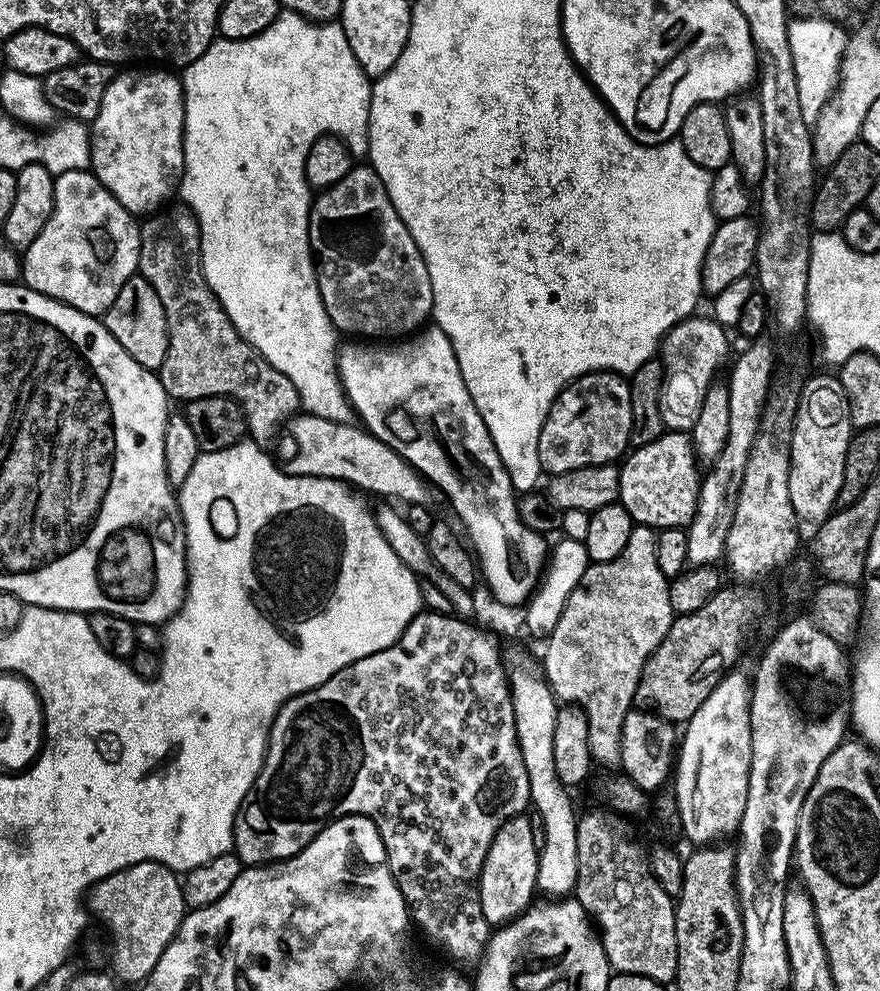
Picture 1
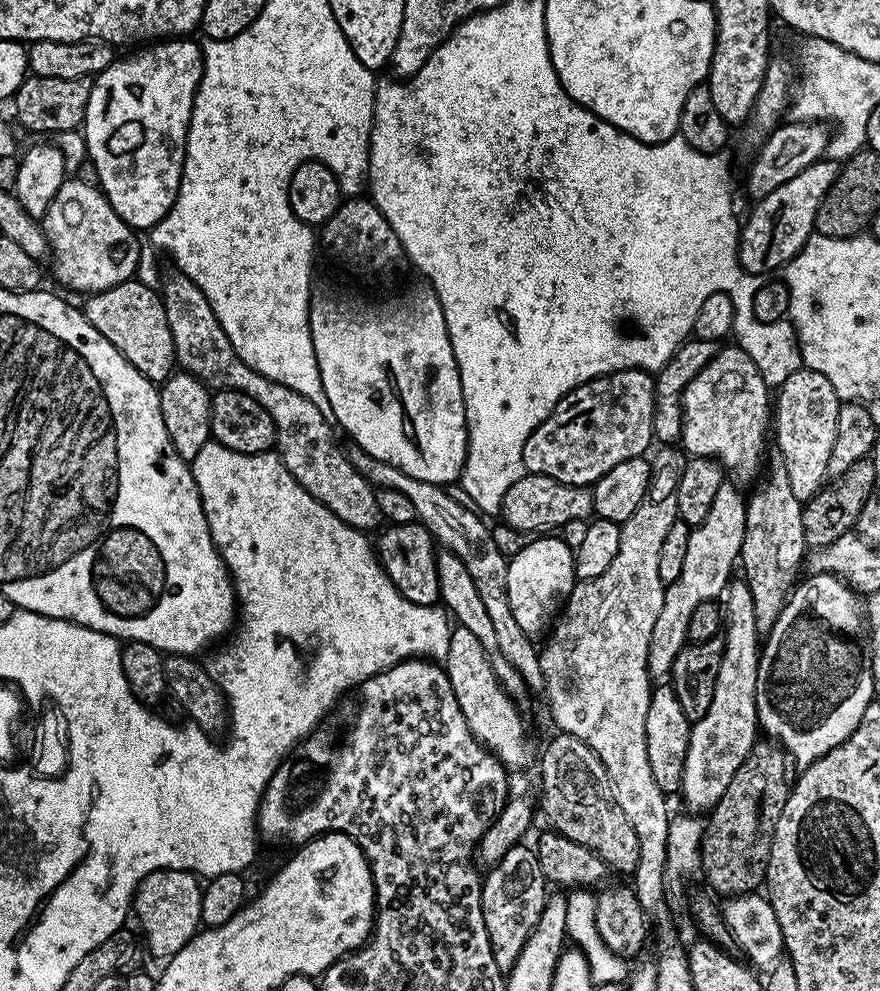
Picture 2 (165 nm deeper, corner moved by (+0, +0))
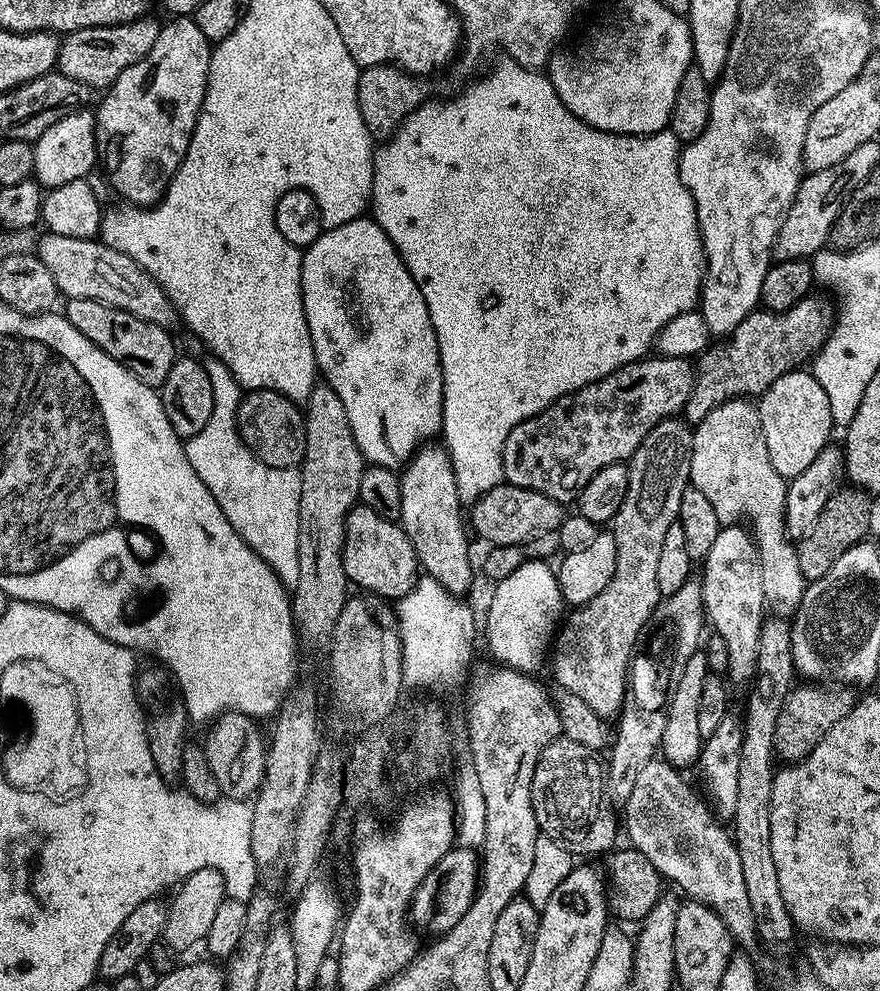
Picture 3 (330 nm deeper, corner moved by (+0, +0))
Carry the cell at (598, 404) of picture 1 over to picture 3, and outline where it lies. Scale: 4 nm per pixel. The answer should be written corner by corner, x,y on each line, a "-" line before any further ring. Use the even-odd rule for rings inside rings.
652,354
645,359
624,364
609,376
558,398
538,415
523,420
521,424
514,426
514,430
510,430
506,446
502,446
504,480
526,490
538,490
546,494
546,498
561,502
575,501
586,482
594,478
598,470
611,464
627,462
634,450
638,450
642,438
646,438
646,434
650,434
650,430
654,430
660,420
683,413
690,398
690,390
694,390
695,381
696,369
689,357

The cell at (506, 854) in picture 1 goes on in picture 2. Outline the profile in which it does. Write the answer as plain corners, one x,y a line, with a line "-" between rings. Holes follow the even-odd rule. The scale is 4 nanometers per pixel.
521,842
515,844
500,861
487,869
480,885
482,898
482,918
486,922
488,945
492,947
494,962
498,962
501,972
507,973
518,962
522,946
530,938
534,926
544,909
546,877
542,874
536,857
535,847

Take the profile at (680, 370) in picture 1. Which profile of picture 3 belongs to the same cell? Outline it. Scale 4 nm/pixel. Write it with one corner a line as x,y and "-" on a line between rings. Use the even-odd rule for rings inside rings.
729,398
723,404
717,404
700,424
695,425
692,433
692,457
688,467
688,478
691,487
702,490
710,506
714,506
714,514
718,514
721,525
736,526
746,522
752,539
756,542
756,552
760,556
762,570
762,590
769,609
772,608
777,617
788,618
795,613
802,602
802,594
806,587
804,576
798,566
796,544
788,539
786,530
786,490
785,477
774,470
774,462
770,462
770,454
766,450
766,438
762,434
760,409
751,399

